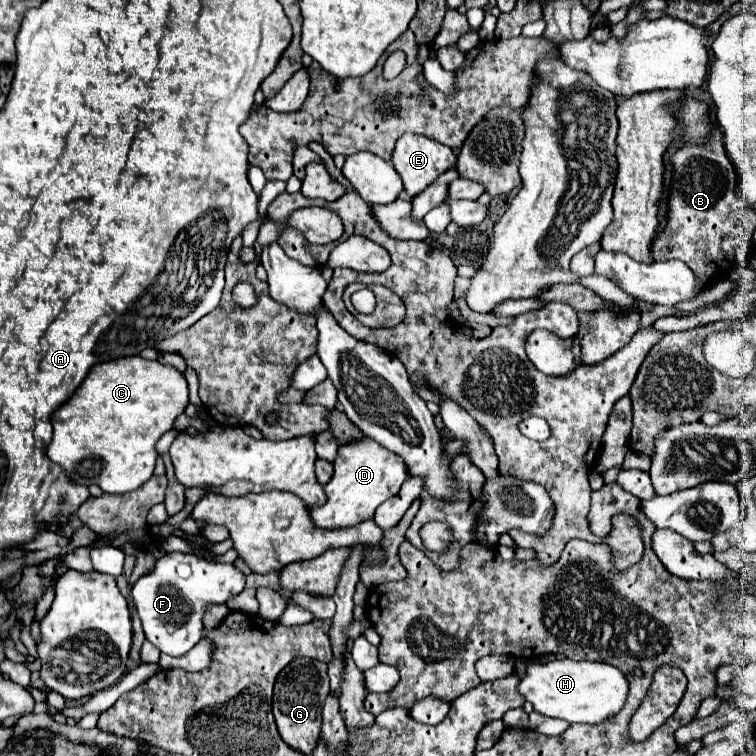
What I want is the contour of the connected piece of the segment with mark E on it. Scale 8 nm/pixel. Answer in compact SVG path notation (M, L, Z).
M403 134L397 144L395 144L395 150L393 150L393 156L391 156L391 162L395 166L395 170L399 172L403 184L405 184L405 192L407 196L415 196L417 192L425 190L431 182L435 182L441 172L445 170L451 170L455 166L455 154L449 146L441 144L441 142L433 142L431 138L427 136L419 136L419 134Z

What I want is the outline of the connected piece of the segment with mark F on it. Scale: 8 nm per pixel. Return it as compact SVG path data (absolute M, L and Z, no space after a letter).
M171 552L131 586L131 600L143 622L145 638L163 654L181 656L203 636L203 616L213 604L227 604L243 590L245 576L233 564L217 564L199 556Z

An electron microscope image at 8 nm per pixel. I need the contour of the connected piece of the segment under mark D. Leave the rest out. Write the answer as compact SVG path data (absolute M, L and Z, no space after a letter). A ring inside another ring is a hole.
M371 438L341 444L333 466L335 466L335 472L323 488L325 496L327 496L325 504L309 508L313 526L323 528L323 530L349 528L349 526L361 524L363 520L373 518L377 506L383 504L385 500L393 498L407 478L405 462L397 454L383 448L381 444L377 444Z

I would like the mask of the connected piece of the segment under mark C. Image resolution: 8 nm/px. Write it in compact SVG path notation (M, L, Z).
M125 356L111 362L103 362L91 368L77 392L53 414L53 440L47 446L47 456L61 464L75 484L97 484L103 492L125 494L143 486L155 470L159 458L155 444L173 428L177 416L185 412L189 404L189 386L185 376L159 360L145 360L141 356Z

